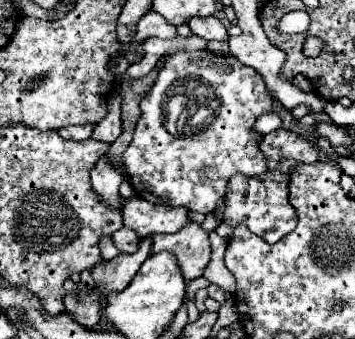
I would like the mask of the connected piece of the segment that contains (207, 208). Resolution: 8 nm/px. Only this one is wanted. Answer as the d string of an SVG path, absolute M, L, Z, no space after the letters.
M179 51L159 63L159 77L151 91L143 97L143 115L137 121L131 145L123 153L125 171L135 193L141 197L151 197L159 203L173 207L187 207L189 211L211 213L217 201L225 195L227 181L231 175L261 175L265 173L267 161L259 149L259 133L251 127L255 119L271 111L271 95L261 79L261 75L241 65L231 55L215 55L211 51Z

